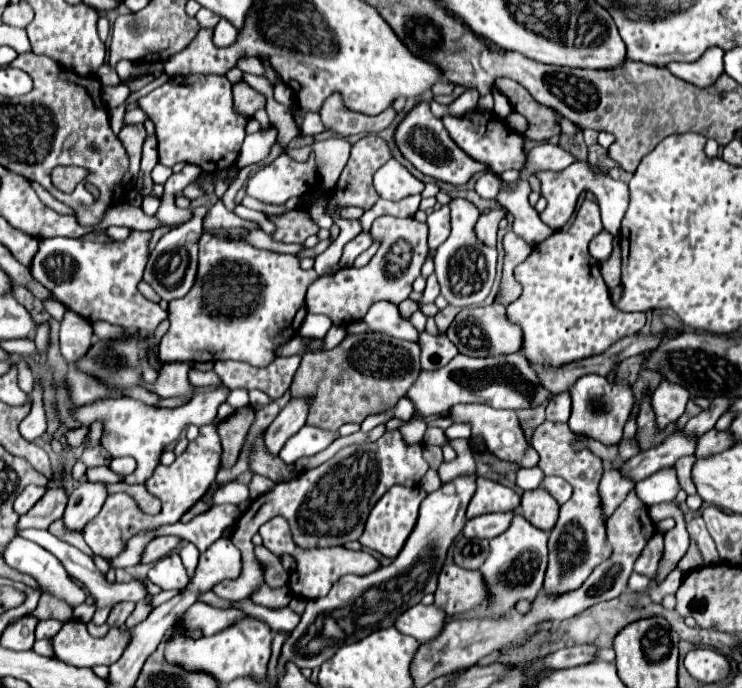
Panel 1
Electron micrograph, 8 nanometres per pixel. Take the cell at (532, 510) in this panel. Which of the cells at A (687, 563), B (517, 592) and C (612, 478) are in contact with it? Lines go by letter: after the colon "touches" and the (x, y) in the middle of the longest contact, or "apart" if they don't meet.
A: apart
B: touches (530, 521)
C: apart

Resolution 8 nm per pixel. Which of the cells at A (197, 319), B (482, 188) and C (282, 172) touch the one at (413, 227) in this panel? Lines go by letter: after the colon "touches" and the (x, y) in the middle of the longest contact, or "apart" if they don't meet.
A: touches (306, 293)
B: apart
C: apart

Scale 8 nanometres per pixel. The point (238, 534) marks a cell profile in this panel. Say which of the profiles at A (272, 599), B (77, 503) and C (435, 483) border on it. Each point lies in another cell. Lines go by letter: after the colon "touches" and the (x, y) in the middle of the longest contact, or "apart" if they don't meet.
A: touches (256, 588)
B: apart
C: touches (422, 477)

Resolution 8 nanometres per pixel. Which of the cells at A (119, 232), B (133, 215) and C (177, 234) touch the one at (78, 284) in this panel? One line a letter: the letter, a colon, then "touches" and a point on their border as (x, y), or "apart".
A: touches (124, 240)
B: touches (142, 230)
C: touches (144, 266)

